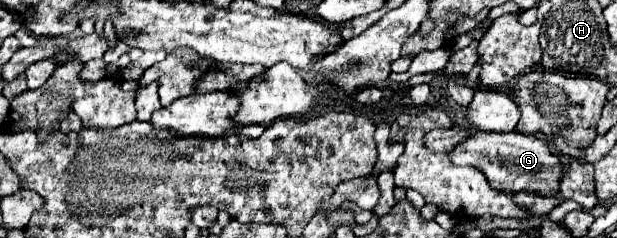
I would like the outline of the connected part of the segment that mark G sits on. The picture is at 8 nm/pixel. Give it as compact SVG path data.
M475 131L449 155L455 165L471 165L483 171L491 187L495 187L497 191L507 191L507 193L529 191L547 197L555 197L559 193L559 179L563 177L563 165L559 157L553 155L549 145L533 135L521 135L517 131L511 133Z

